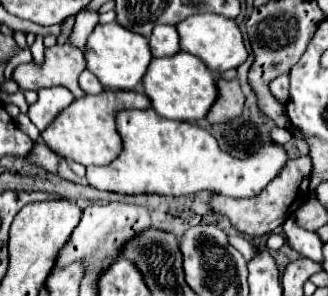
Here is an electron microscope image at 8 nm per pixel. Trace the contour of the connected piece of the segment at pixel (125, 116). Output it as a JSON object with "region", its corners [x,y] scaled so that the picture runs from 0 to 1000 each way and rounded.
{"region":[[[372,368],[348,382],[354,402],[354,443],[372,470],[372,517],[341,544],[335,557],[317,564],[262,564],[262,605],[274,611],[280,632],[311,639],[311,645],[360,645],[360,652],[390,652],[390,659],[421,659],[421,652],[488,652],[488,659],[591,659],[604,645],[640,645],[652,659],[689,659],[689,666],[774,666],[787,659],[848,584],[866,571],[878,551],[878,510],[835,483],[811,476],[787,503],[787,517],[726,537],[707,530],[701,517],[677,510],[652,456],[640,456],[634,436],[610,429],[604,416],[573,416],[573,409],[518,409],[488,395],[470,368]]]}

